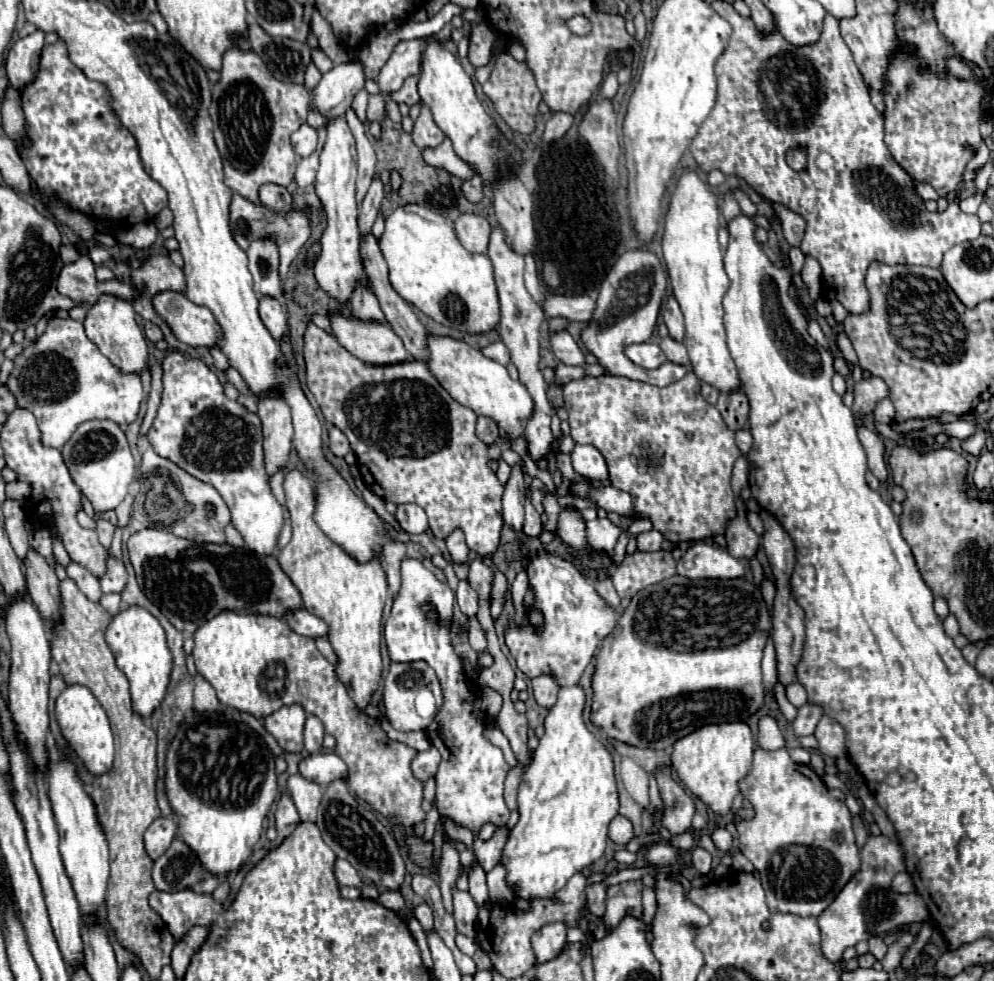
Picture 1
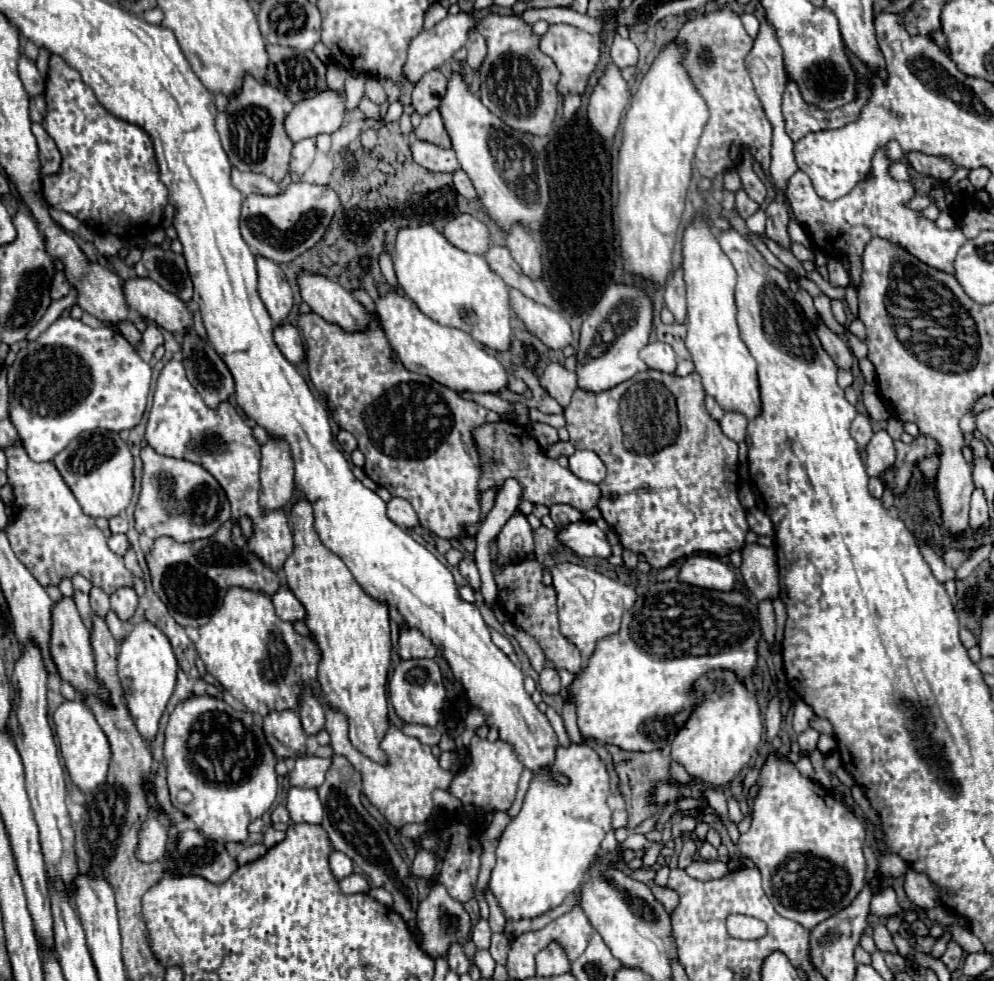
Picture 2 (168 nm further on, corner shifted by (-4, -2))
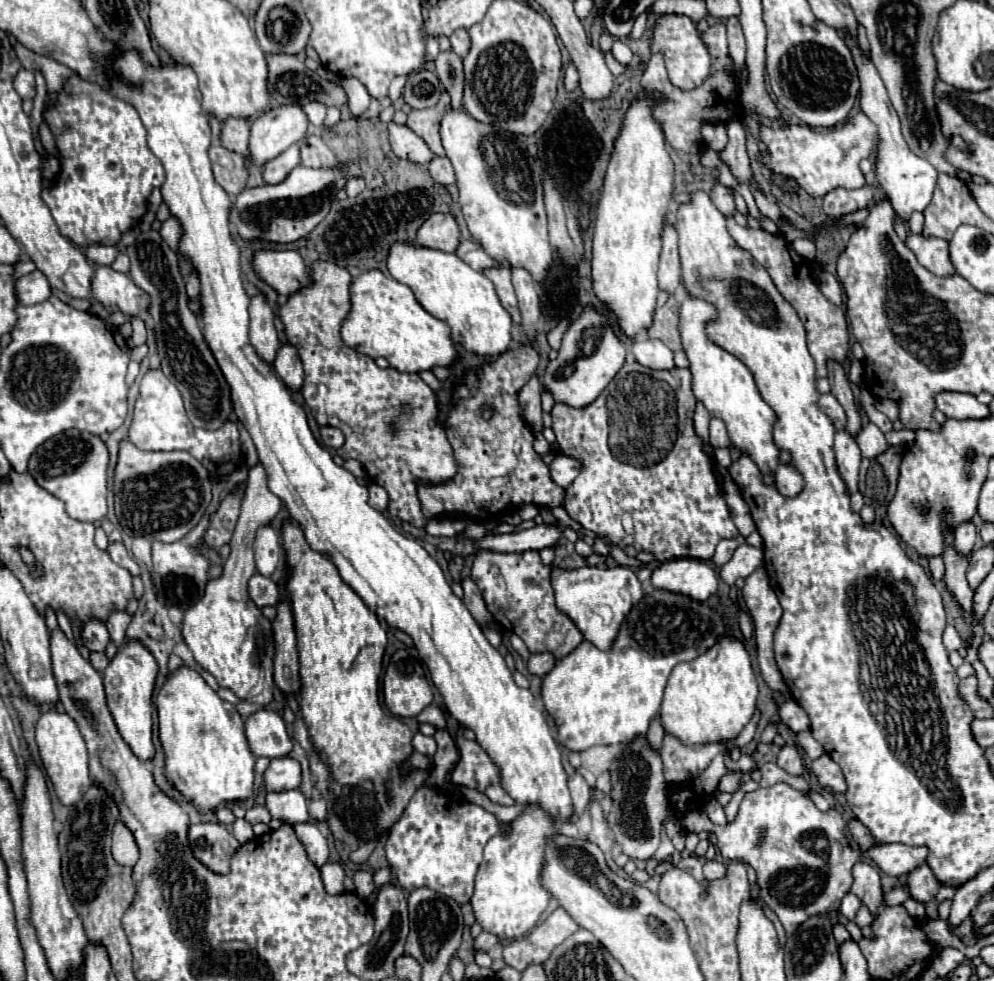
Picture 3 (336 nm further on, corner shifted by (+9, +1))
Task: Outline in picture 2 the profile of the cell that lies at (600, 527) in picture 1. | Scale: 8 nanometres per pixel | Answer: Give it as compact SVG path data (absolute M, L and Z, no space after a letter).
M591 520L567 524L557 532L557 540L579 556L611 556L611 546L605 542L603 530L599 530L597 524Z

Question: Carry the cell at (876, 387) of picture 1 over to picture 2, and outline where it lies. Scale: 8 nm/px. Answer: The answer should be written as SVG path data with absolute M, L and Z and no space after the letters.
M857 414L853 424L851 424L851 436L855 438L857 446L859 446L859 452L861 456L865 456L865 446L869 444L871 436L873 436L873 430L871 430L871 420L867 414Z

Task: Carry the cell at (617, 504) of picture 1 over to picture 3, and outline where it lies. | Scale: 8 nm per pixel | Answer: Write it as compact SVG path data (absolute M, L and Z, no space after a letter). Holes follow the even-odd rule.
M520 345L520 349L510 349L502 353L496 361L486 363L478 373L466 373L464 385L454 391L454 407L446 417L446 435L454 449L454 457L458 463L458 473L450 483L444 485L428 485L420 487L418 497L422 501L422 509L428 517L438 517L444 513L466 515L470 519L486 519L486 513L500 513L504 507L518 507L522 503L534 503L538 507L560 507L564 501L564 489L556 485L550 477L550 469L544 459L532 449L534 433L524 423L522 411L518 405L518 391L532 377L538 367L538 353L532 347ZM488 403L494 407L494 415L484 419L480 415L480 407Z

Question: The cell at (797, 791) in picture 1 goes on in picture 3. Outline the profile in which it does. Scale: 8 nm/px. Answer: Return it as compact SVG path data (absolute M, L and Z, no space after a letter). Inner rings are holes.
M776 783L772 787L760 787L752 793L746 793L740 811L734 823L728 823L724 827L714 825L701 809L694 809L688 813L678 815L682 823L682 831L690 833L700 833L708 831L716 835L718 839L718 849L720 855L728 861L746 861L756 869L758 877L758 887L760 887L760 899L778 915L782 921L786 935L792 935L798 925L802 925L808 917L812 915L828 915L836 913L840 909L842 897L850 891L852 885L852 867L856 861L860 861L860 851L854 849L848 839L846 839L846 823L838 809L830 807L828 811L820 811L814 801L804 795L802 791L786 785L786 783ZM824 837L828 841L828 849L820 853L814 851L814 843Z

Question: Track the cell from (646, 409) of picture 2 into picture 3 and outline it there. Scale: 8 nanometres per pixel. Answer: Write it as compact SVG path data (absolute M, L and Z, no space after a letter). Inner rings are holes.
M628 359L624 363L624 367L620 369L620 373L610 381L610 385L606 387L604 393L600 393L600 397L596 401L592 401L590 405L582 407L582 409L576 409L576 407L570 407L566 403L554 403L552 407L552 431L556 433L556 441L560 445L560 451L564 455L572 455L576 459L582 461L582 471L580 475L574 479L574 483L566 489L566 501L564 501L564 509L568 511L568 515L578 521L584 529L596 533L598 537L602 537L608 545L616 545L620 549L624 549L626 545L632 545L636 551L648 551L656 557L656 561L668 561L672 557L694 557L694 559L712 559L714 555L714 549L716 545L722 541L722 539L734 539L738 537L738 529L730 517L730 509L720 493L720 485L718 485L718 479L716 479L716 469L714 469L714 457L706 451L704 447L704 441L696 435L694 431L694 423L692 423L692 415L694 415L694 405L696 405L696 397L692 395L692 389L690 389L690 371L688 369L670 369L666 371L668 373L668 379L658 379L654 377L654 373L660 373L660 371L652 371L648 367L642 367L638 365L634 359ZM630 515L632 517L632 525L634 525L634 533L626 533L624 525L622 525L622 519Z

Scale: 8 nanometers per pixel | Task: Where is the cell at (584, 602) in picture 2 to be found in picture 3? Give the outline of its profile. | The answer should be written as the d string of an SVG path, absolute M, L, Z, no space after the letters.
M552 565L552 587L554 587L554 597L556 597L556 607L574 621L578 631L592 645L604 651L610 649L626 613L644 595L636 573L628 567L562 569L562 567Z

